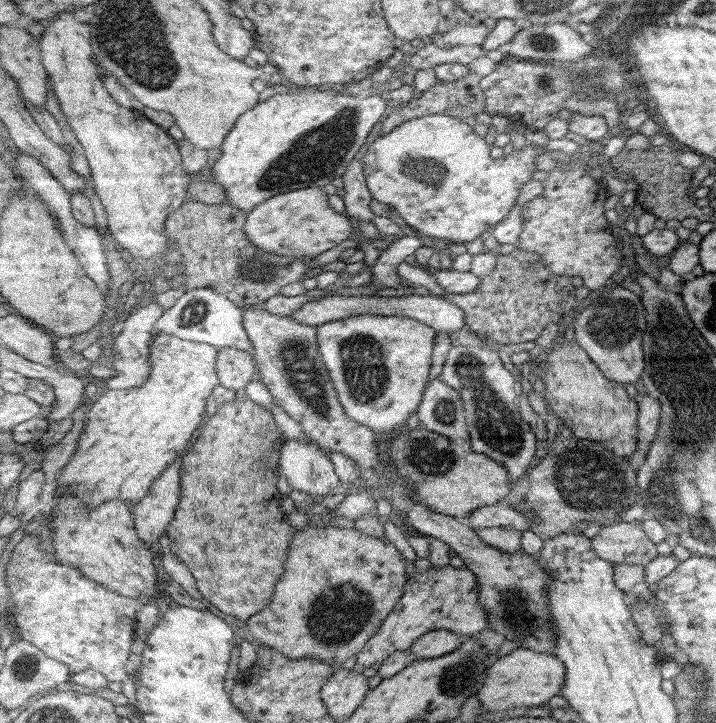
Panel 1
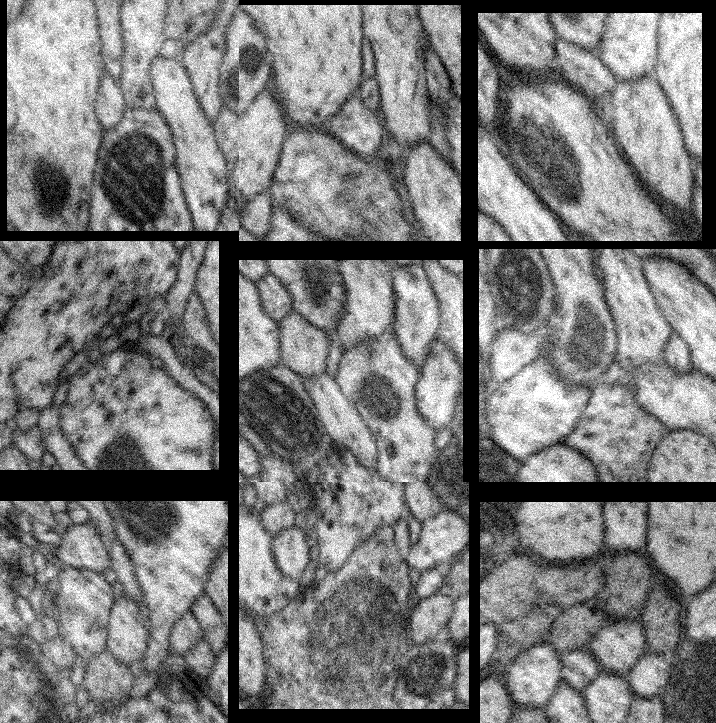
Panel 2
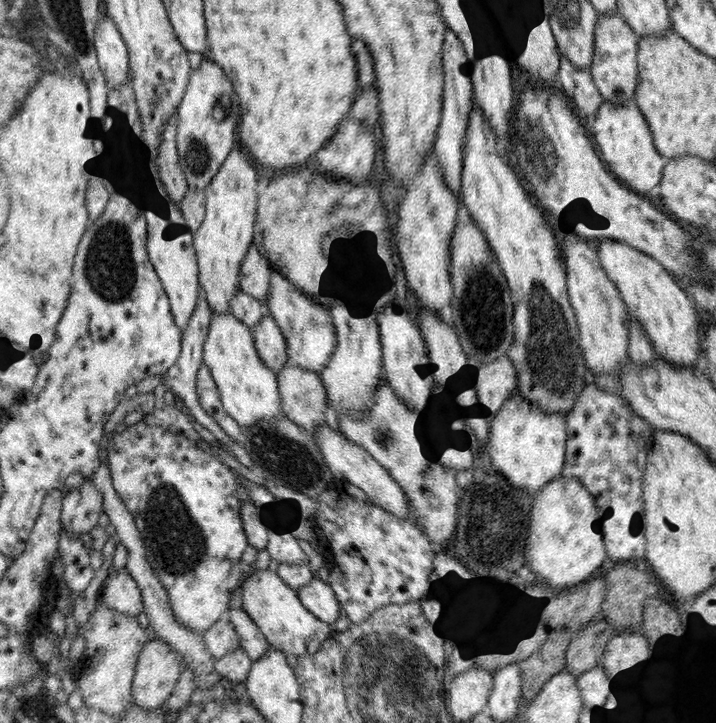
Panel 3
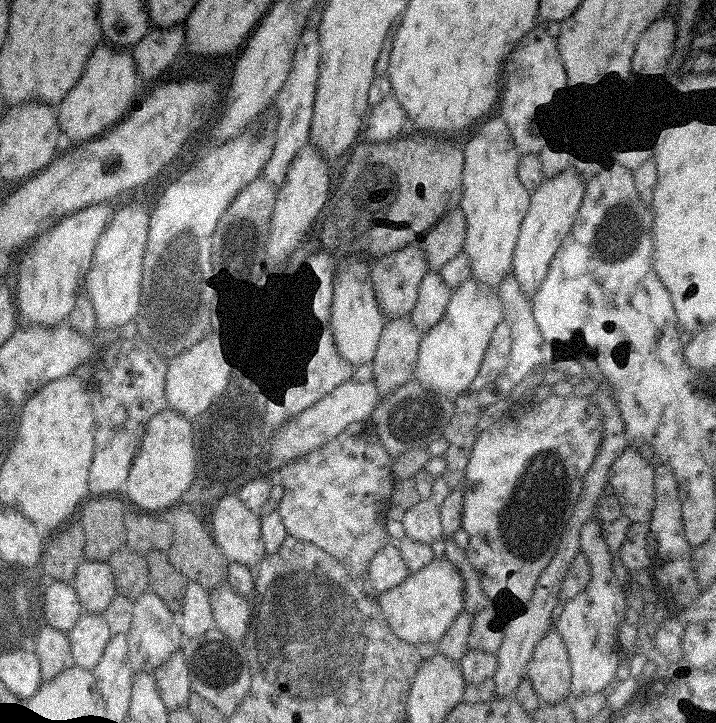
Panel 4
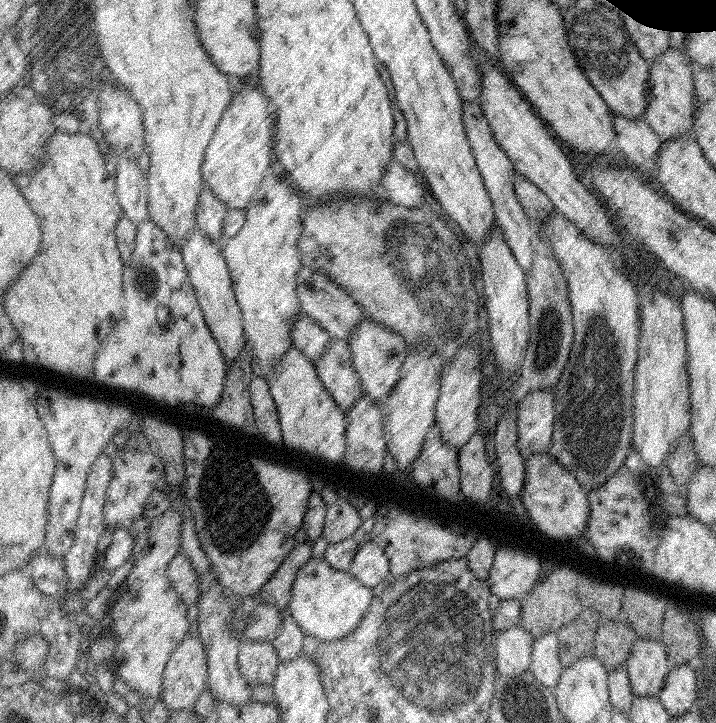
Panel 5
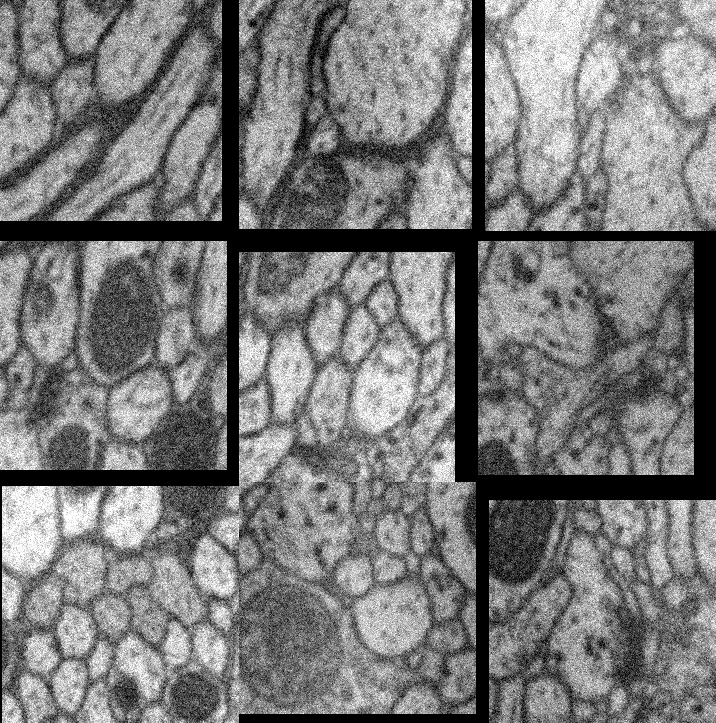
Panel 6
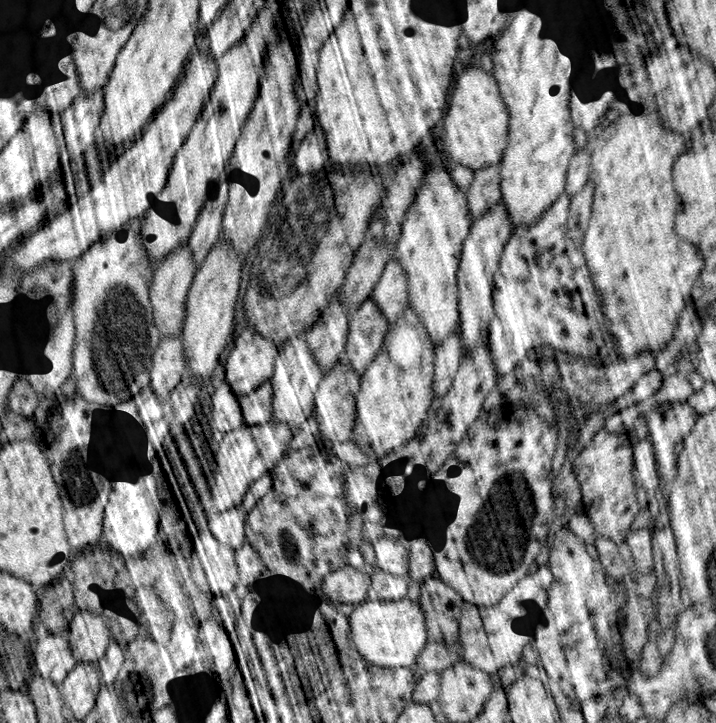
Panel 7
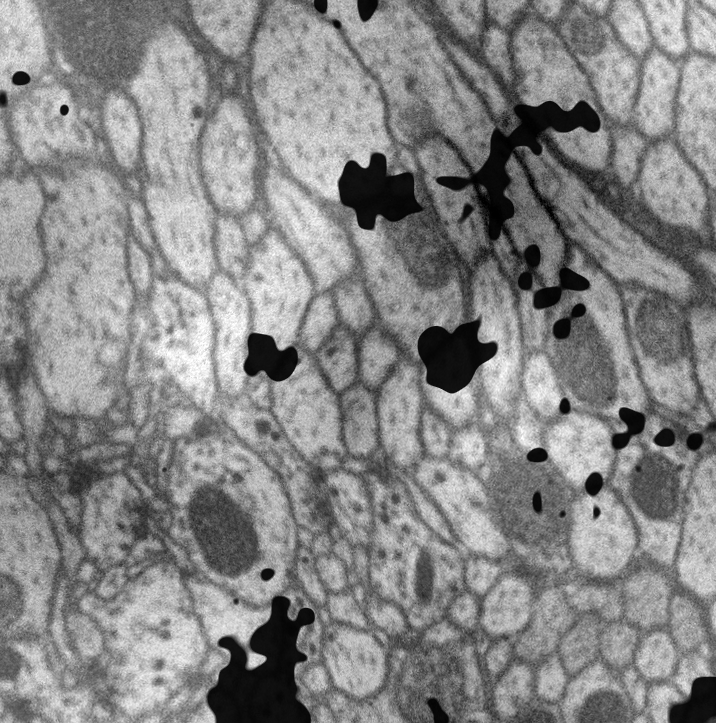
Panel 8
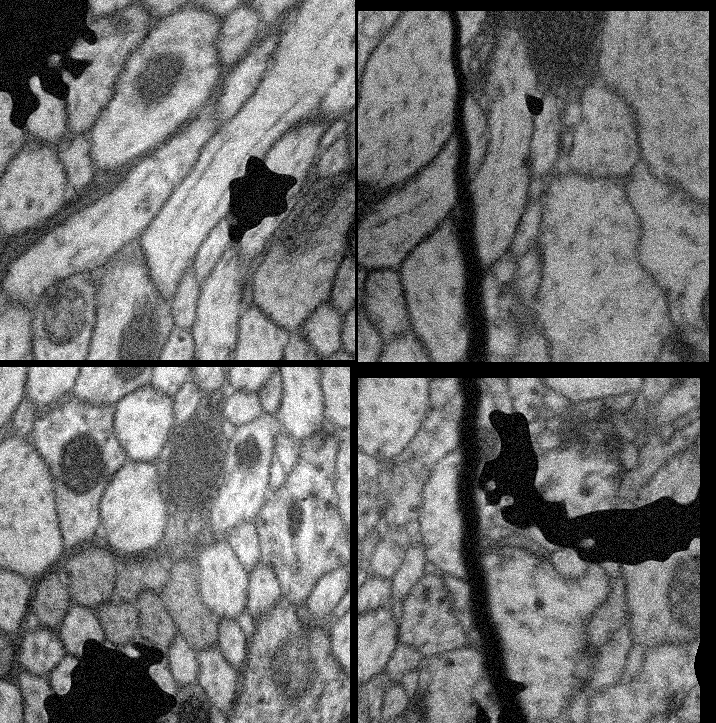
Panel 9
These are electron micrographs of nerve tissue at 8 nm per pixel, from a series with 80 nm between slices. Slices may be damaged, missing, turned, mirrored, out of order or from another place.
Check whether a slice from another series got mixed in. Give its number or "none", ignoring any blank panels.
1

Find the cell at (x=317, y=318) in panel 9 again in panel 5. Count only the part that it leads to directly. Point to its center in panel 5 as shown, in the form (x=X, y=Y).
(x=377, y=355)

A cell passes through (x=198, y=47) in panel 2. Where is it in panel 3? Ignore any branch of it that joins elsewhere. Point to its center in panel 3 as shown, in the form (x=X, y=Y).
(x=170, y=177)

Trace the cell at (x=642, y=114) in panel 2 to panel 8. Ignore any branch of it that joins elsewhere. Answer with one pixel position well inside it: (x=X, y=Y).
(x=673, y=192)

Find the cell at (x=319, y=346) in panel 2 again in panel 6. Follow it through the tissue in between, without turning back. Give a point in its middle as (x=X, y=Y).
(x=328, y=403)

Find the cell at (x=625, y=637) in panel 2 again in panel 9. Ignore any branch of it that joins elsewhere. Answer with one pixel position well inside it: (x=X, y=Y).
(x=82, y=632)

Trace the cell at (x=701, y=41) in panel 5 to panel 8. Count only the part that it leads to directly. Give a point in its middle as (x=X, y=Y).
(x=709, y=36)

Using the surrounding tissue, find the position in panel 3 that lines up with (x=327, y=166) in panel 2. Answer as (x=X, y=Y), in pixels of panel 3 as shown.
(x=305, y=203)

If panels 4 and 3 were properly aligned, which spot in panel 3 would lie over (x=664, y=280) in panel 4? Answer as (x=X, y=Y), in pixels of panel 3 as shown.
(x=67, y=311)

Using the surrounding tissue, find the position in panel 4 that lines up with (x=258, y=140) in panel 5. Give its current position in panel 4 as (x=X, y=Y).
(x=517, y=89)

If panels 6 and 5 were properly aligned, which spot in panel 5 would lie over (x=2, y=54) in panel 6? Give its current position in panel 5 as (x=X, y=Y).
(x=715, y=124)

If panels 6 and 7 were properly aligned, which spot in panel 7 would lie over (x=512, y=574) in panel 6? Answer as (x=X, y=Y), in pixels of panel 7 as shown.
(x=499, y=570)

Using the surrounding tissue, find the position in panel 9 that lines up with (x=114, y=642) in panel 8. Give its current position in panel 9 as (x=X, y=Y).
(x=567, y=627)

